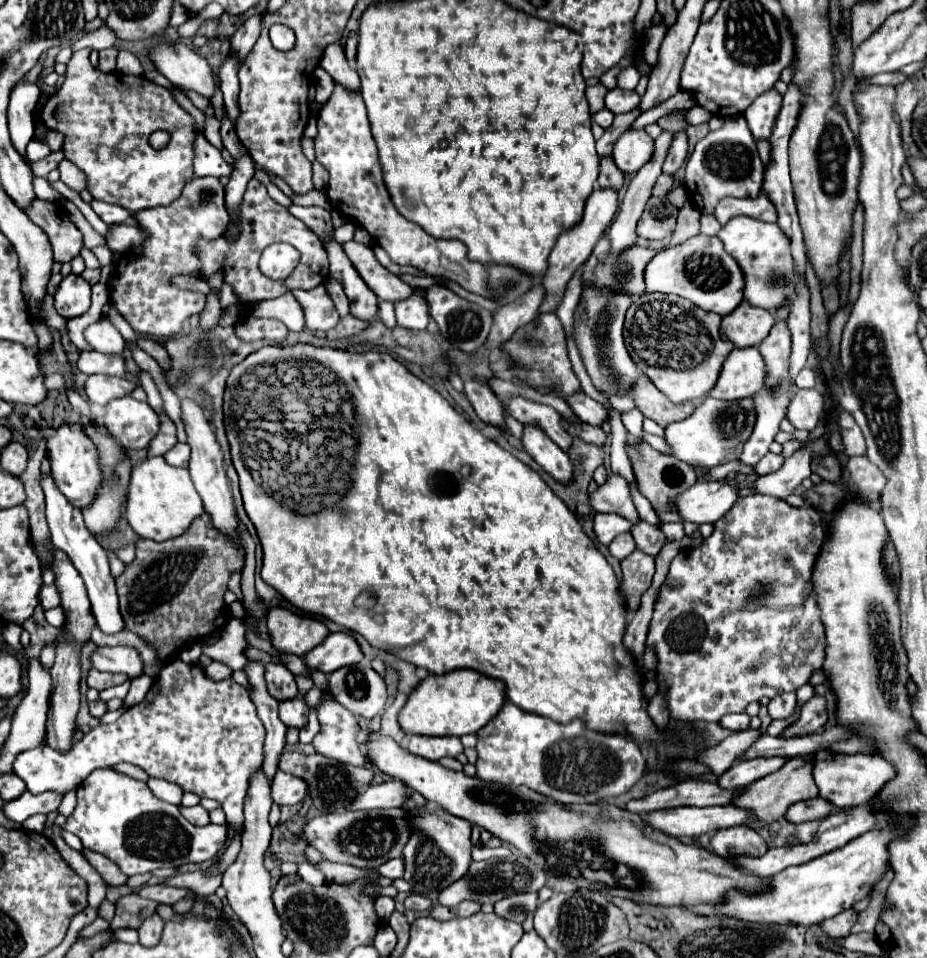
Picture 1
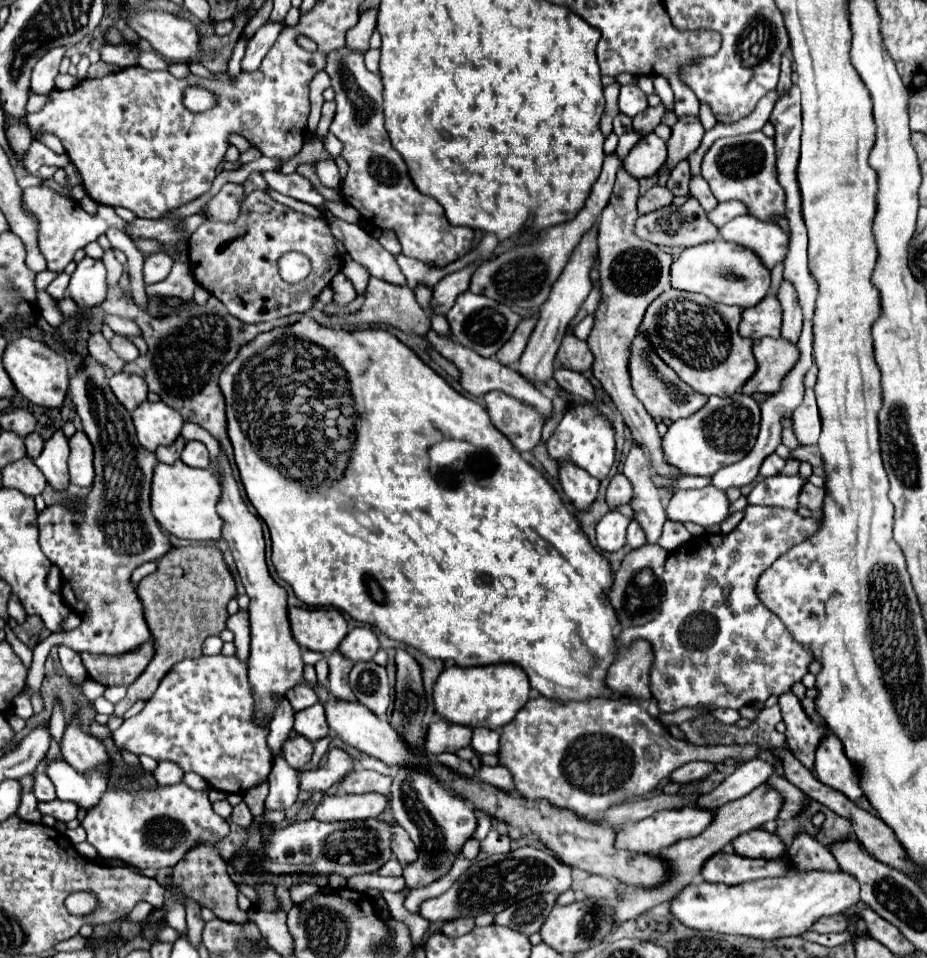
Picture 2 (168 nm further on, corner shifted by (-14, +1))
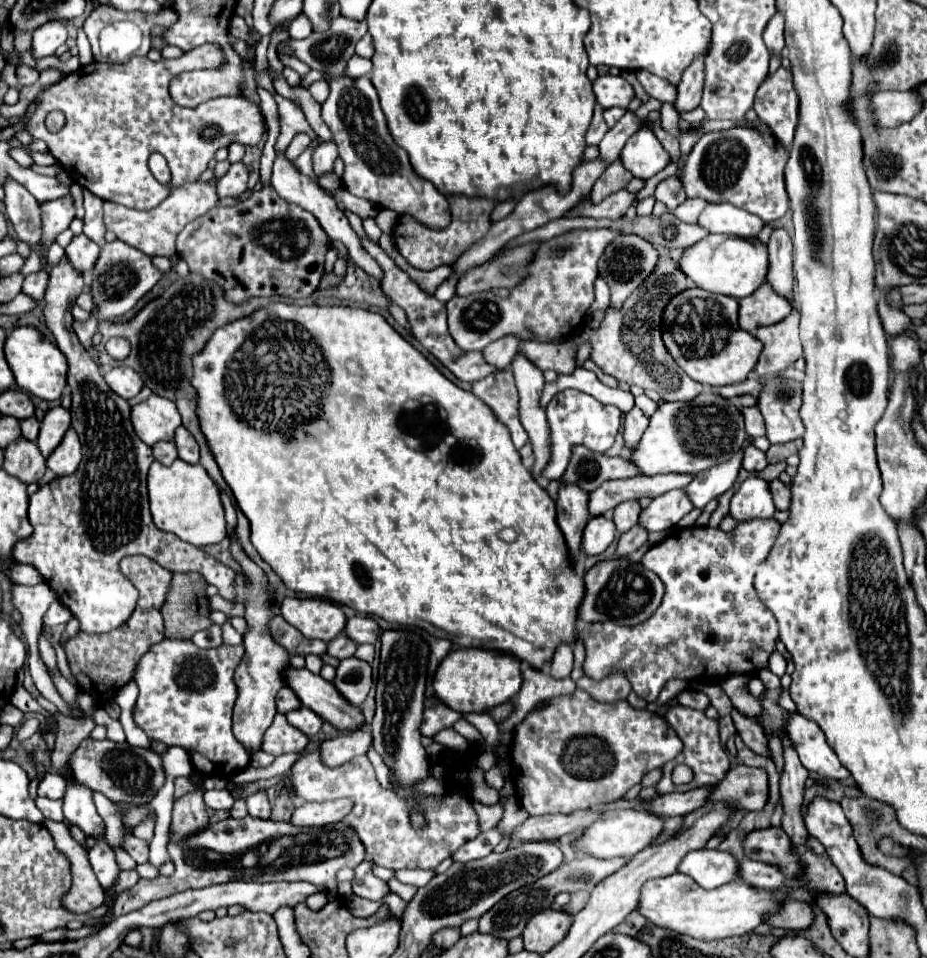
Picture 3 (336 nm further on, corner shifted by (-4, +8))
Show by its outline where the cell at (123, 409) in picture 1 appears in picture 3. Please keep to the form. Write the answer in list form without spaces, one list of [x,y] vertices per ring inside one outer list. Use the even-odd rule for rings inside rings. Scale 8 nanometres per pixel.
[[[150,395],[146,401],[132,407],[132,425],[138,437],[152,447],[158,441],[172,441],[174,431],[182,425],[182,421],[172,401]]]

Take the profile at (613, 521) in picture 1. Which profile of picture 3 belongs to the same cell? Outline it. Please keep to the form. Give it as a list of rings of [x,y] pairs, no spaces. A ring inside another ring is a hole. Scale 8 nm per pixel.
[[[592,517],[584,529],[584,537],[582,537],[582,545],[584,545],[584,553],[586,555],[600,555],[608,549],[608,545],[614,541],[616,537],[616,527],[614,521],[610,517]]]

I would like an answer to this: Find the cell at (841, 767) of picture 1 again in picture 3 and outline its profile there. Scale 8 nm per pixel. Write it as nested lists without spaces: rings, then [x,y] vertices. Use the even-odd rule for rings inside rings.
[[[792,713],[782,727],[808,771],[828,779],[844,779],[850,775],[848,769],[838,763],[838,755],[826,743],[824,733],[814,721],[802,717],[800,713]]]

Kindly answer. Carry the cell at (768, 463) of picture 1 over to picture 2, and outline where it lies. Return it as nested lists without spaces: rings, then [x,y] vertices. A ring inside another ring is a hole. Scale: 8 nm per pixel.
[[[770,454],[764,462],[762,462],[762,468],[760,468],[760,476],[776,476],[782,468],[786,466],[786,460],[782,460],[778,454]]]

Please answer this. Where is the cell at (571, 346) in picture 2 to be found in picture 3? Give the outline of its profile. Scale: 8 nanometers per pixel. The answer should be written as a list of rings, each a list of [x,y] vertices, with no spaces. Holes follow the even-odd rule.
[[[660,257],[658,265],[654,267],[654,273],[650,273],[650,277],[646,277],[646,281],[638,289],[634,289],[634,293],[630,293],[622,309],[610,307],[606,311],[602,325],[596,331],[580,331],[578,335],[574,335],[574,341],[590,341],[590,359],[604,373],[616,377],[618,381],[626,381],[628,385],[638,385],[642,389],[656,391],[662,401],[690,401],[700,391],[704,391],[704,385],[696,383],[682,369],[678,369],[678,365],[662,345],[660,331],[662,309],[666,309],[666,301],[670,301],[670,297],[676,297],[678,293],[690,287],[694,287],[694,283],[682,273],[682,269],[678,269],[678,261],[670,257]]]

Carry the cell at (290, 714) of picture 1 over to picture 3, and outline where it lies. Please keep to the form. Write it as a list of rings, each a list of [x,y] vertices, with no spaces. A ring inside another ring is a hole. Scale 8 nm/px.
[[[300,707],[296,711],[290,711],[290,713],[286,713],[286,717],[288,717],[288,721],[294,727],[298,727],[308,737],[316,735],[320,731],[320,727],[322,727],[322,717],[318,717],[312,709],[306,709],[306,707]]]

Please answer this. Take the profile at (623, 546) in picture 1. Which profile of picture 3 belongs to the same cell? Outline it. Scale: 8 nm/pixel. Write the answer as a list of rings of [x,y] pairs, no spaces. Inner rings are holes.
[[[638,501],[620,503],[620,505],[614,509],[614,523],[616,523],[616,529],[618,529],[620,533],[624,533],[624,531],[628,531],[630,527],[634,527],[634,525],[638,523],[640,511],[642,511],[642,507],[638,505]]]

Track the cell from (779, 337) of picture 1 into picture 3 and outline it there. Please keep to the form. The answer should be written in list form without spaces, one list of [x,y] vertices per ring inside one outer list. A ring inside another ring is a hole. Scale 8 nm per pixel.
[[[774,229],[768,241],[770,271],[768,283],[776,293],[792,299],[792,239],[786,229]]]

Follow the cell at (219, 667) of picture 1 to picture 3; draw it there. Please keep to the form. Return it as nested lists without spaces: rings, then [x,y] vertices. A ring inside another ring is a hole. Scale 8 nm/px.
[[[66,255],[50,267],[50,283],[46,289],[46,325],[56,337],[56,345],[60,345],[60,351],[68,359],[68,387],[72,389],[72,427],[78,433],[82,441],[82,463],[80,467],[68,475],[68,477],[56,477],[50,483],[42,485],[32,497],[28,507],[28,519],[34,527],[32,535],[18,541],[12,549],[12,557],[16,563],[32,565],[42,579],[54,589],[56,597],[70,609],[74,617],[80,621],[80,629],[86,633],[108,633],[128,621],[132,615],[138,591],[134,585],[120,573],[118,563],[126,555],[144,555],[154,559],[156,563],[164,563],[164,567],[172,573],[202,573],[202,577],[216,585],[220,595],[226,599],[236,599],[236,587],[234,587],[234,571],[220,561],[216,561],[212,555],[204,553],[202,549],[180,541],[176,535],[160,531],[152,515],[148,511],[148,491],[146,491],[146,475],[148,467],[154,461],[152,447],[140,441],[140,437],[134,433],[134,427],[130,423],[130,403],[116,395],[104,377],[100,375],[100,369],[96,361],[88,355],[88,351],[80,345],[78,337],[72,331],[72,315],[70,305],[76,301],[76,297],[84,289],[84,275],[76,273],[74,267],[66,261]]]

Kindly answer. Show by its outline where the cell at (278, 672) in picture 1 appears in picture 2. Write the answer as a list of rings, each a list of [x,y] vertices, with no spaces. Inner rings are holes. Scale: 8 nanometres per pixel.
[[[300,684],[296,688],[290,688],[286,698],[288,698],[288,702],[292,704],[294,710],[302,710],[302,708],[308,708],[308,706],[312,706],[312,704],[318,702],[314,690],[310,686],[306,686],[306,684]]]

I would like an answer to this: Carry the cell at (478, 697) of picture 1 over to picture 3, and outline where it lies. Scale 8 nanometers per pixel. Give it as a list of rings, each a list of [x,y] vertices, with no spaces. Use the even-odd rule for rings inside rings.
[[[460,647],[450,651],[440,663],[432,681],[436,697],[458,713],[482,713],[488,711],[490,707],[502,705],[520,691],[520,683],[522,683],[522,673],[520,673],[518,657],[490,649],[474,649],[474,647],[470,649]]]

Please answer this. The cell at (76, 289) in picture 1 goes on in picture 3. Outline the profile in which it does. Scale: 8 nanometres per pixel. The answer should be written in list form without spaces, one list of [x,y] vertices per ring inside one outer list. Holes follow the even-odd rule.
[[[84,233],[74,235],[74,239],[70,241],[70,245],[66,247],[66,255],[70,259],[70,263],[80,271],[80,273],[90,273],[94,267],[94,261],[98,259],[100,247],[98,243],[90,241]]]

